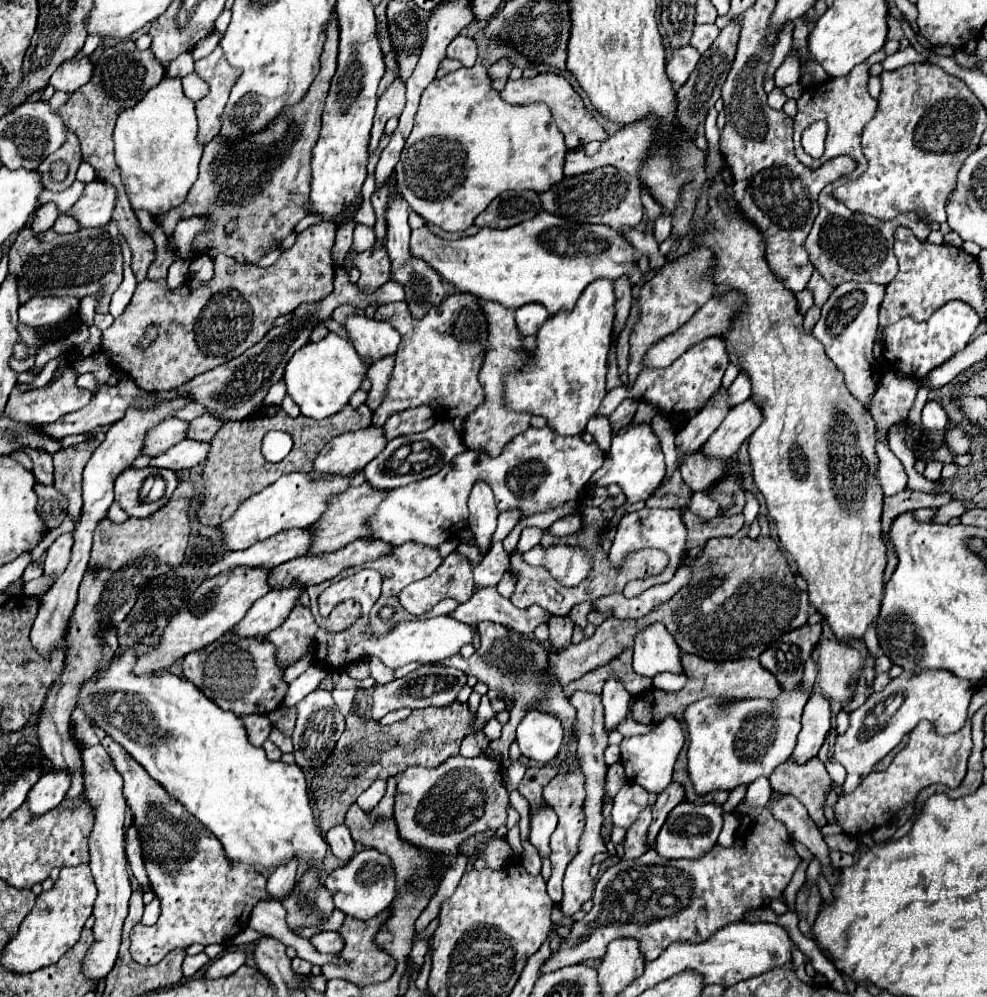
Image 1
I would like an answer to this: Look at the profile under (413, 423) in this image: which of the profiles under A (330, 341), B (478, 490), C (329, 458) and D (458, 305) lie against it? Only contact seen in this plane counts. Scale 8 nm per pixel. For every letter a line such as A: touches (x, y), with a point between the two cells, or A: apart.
A: apart
B: apart
C: touches (384, 433)
D: touches (413, 407)

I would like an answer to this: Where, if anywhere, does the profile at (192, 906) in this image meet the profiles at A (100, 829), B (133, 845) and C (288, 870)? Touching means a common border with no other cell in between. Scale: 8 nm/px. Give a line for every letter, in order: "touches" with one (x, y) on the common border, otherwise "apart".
A: touches (120, 775)
B: touches (142, 855)
C: touches (268, 890)

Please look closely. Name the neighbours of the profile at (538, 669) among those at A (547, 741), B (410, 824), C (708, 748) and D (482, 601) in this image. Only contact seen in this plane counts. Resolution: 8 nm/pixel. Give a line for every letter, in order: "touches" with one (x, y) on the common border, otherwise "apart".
A: touches (541, 712)
B: touches (492, 757)
C: apart
D: touches (503, 626)

